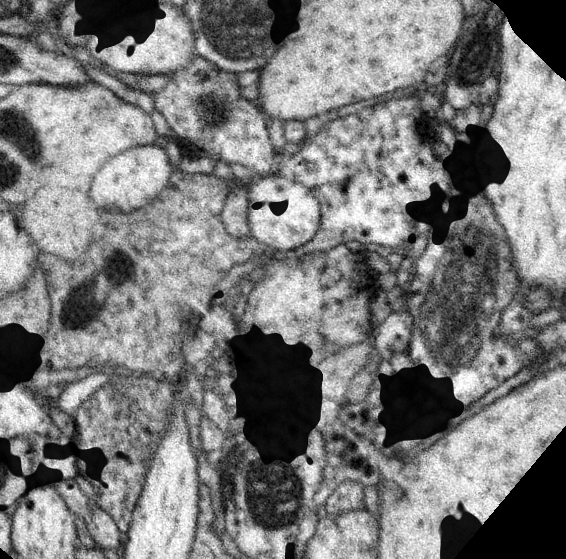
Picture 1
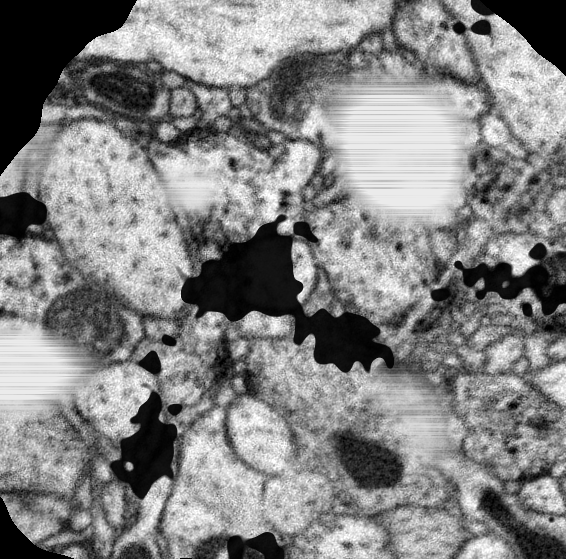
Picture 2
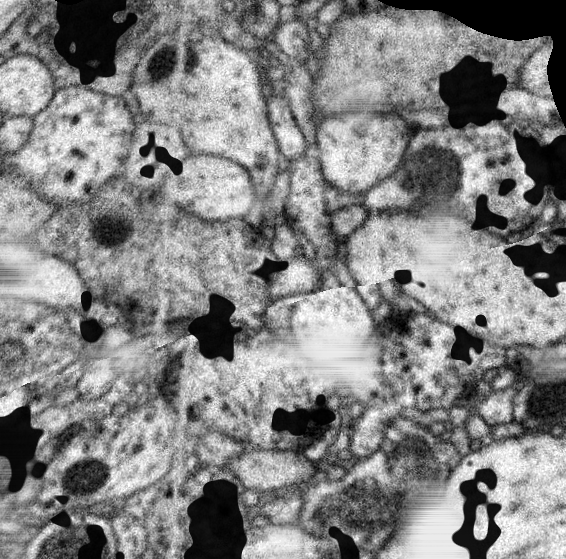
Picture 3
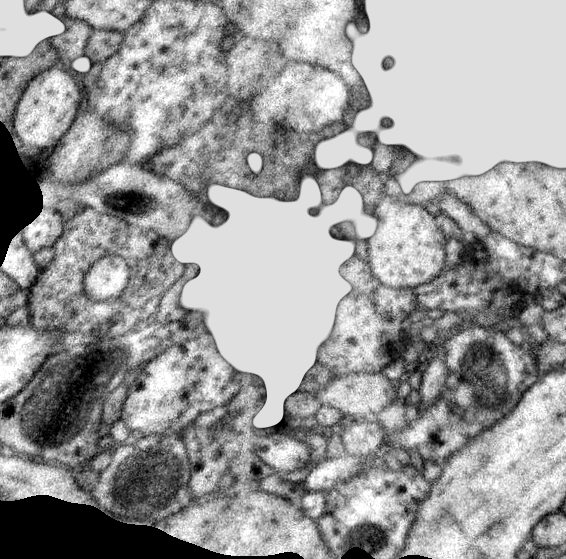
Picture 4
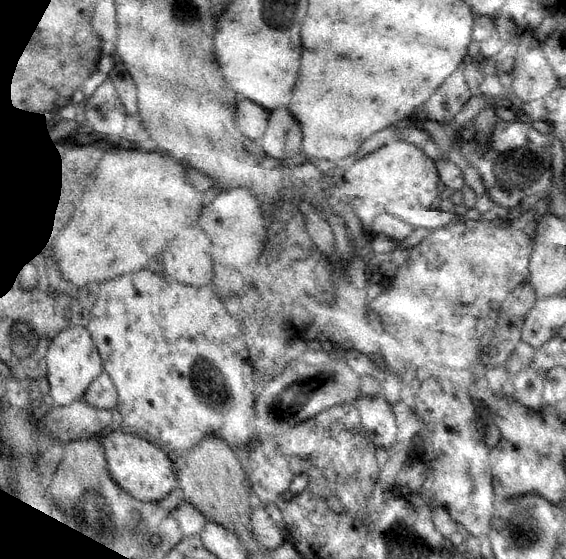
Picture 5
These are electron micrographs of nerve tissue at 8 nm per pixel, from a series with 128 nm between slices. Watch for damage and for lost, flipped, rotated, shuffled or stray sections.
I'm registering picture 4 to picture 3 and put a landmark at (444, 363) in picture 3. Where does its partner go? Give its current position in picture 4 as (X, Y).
(514, 282)

